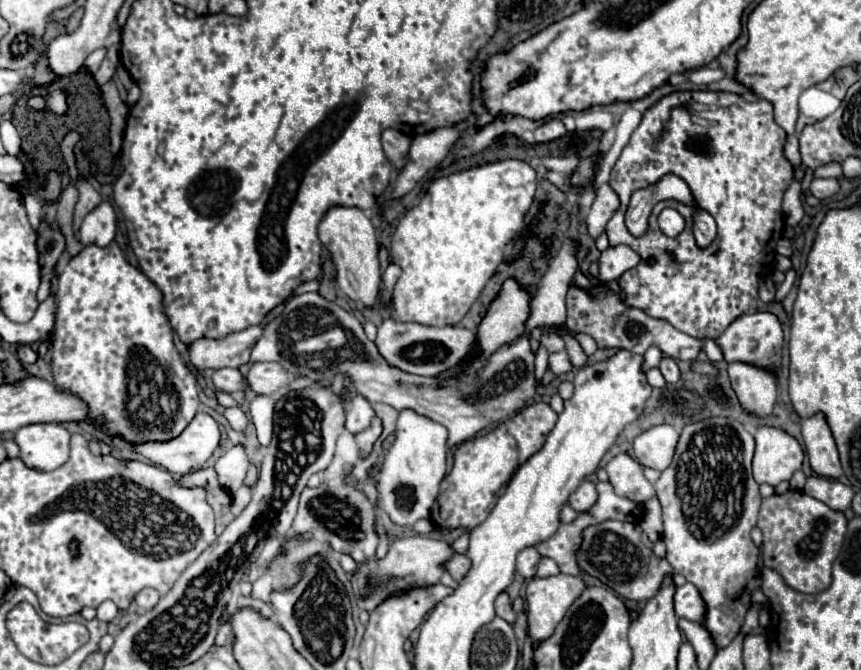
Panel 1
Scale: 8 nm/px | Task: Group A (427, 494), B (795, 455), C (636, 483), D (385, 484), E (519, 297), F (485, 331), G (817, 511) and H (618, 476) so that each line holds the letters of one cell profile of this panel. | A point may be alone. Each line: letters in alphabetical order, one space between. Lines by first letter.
A D
B
C H
E F
G

